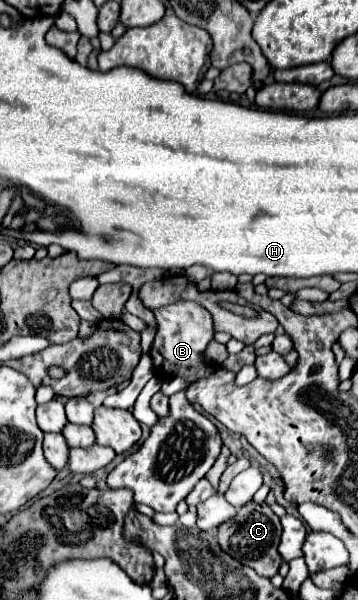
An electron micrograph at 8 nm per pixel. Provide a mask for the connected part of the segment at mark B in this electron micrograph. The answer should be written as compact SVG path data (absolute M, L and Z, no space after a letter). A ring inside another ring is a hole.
M180 301L180 303L156 309L154 315L158 319L158 333L150 349L150 357L156 371L170 371L172 375L184 377L188 386L198 381L200 377L212 375L214 367L204 361L204 349L214 337L210 311L204 311L204 307L198 303Z

